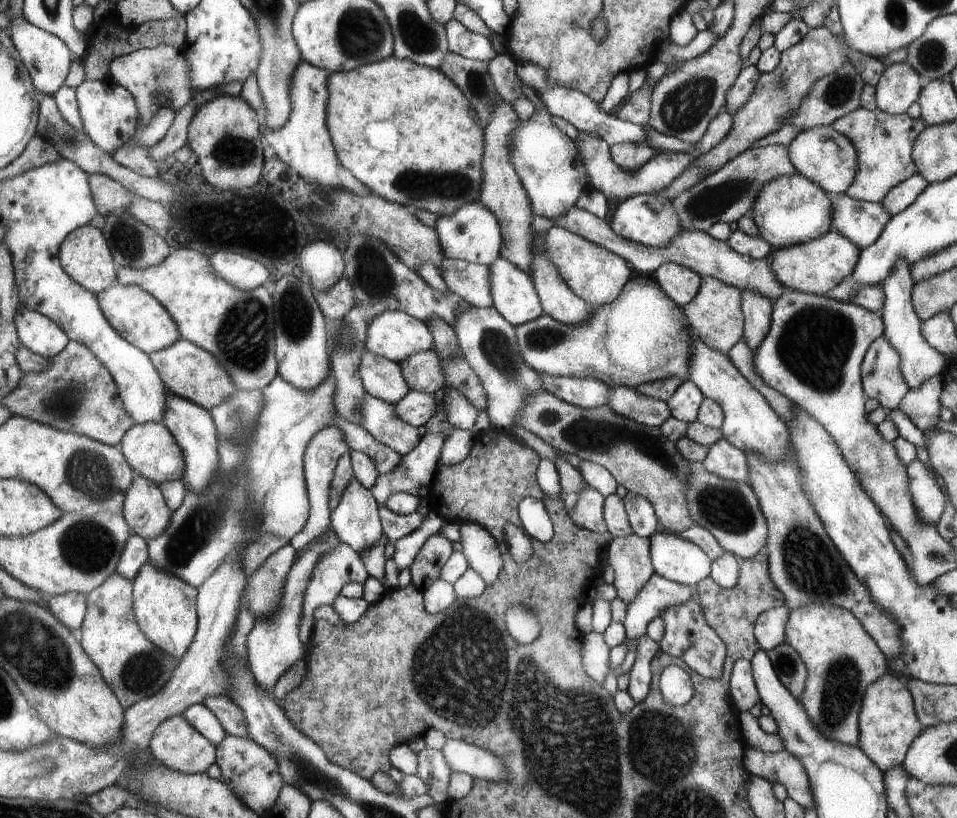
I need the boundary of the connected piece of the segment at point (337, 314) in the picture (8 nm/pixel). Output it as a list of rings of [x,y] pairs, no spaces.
[[[346,275],[326,292],[315,290],[314,296],[318,296],[318,304],[329,322],[340,322],[349,314],[350,308],[354,308],[356,302],[353,285]]]

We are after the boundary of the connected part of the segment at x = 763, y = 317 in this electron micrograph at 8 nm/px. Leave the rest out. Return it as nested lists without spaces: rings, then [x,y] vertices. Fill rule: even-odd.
[[[741,290],[745,313],[745,339],[748,348],[756,352],[769,334],[773,322],[773,301],[758,292]]]

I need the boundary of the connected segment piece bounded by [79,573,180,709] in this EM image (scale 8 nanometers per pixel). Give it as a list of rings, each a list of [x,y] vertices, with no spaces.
[[[116,573],[89,594],[88,602],[89,611],[79,632],[84,648],[101,668],[125,707],[132,708],[139,700],[160,691],[169,682],[180,660],[162,652],[142,632],[134,612],[134,580]]]

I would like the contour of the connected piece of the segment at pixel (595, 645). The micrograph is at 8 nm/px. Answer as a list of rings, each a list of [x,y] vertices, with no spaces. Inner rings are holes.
[[[592,631],[583,635],[582,666],[584,666],[586,674],[601,686],[610,670],[610,651],[611,648],[606,644],[602,632]]]

